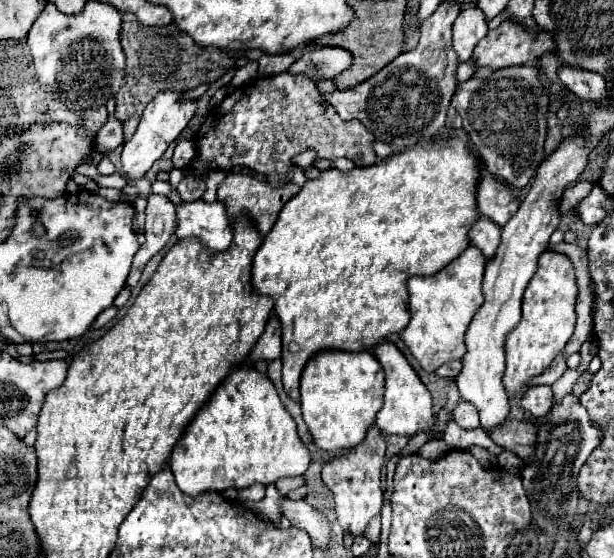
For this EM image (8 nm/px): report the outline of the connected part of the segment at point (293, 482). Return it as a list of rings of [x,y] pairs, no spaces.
[[[301,476],[283,478],[280,479],[275,485],[280,494],[286,496],[291,490],[299,488],[299,486],[303,486],[303,478],[301,478]]]

